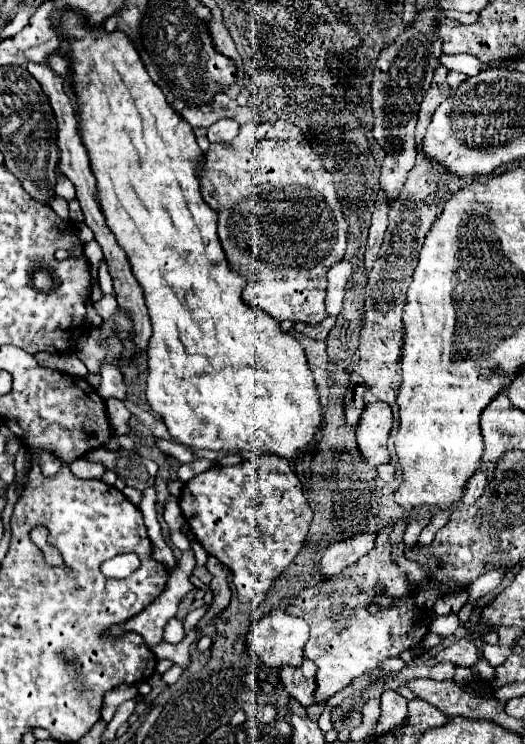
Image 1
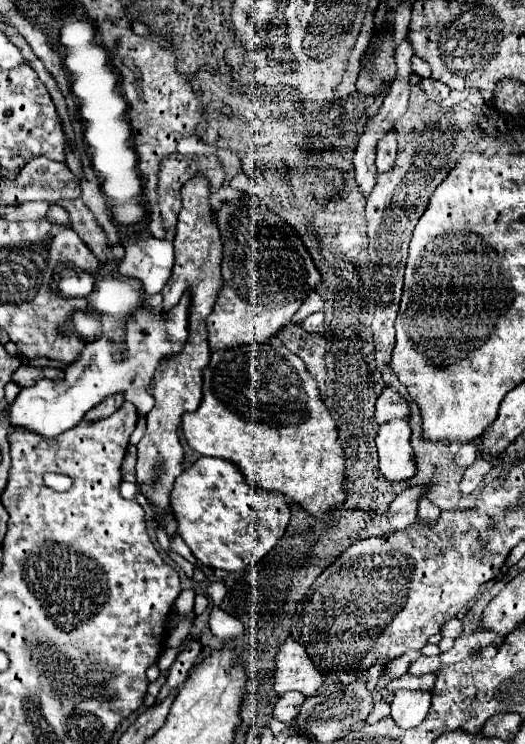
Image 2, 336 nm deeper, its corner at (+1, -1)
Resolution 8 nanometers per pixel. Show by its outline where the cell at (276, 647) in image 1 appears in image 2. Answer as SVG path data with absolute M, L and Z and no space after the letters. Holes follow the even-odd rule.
M287 639L275 661L275 691L285 695L287 691L299 691L305 697L317 693L323 685L323 675L307 657L307 651L295 639Z

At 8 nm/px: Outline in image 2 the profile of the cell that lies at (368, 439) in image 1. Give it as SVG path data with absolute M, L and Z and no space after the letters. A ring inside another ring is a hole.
M397 419L379 427L377 433L379 469L387 481L399 483L415 475L415 453L411 449L409 421Z

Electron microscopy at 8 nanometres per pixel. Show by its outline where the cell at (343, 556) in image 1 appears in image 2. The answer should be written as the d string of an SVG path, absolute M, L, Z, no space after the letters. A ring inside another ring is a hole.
M403 491L401 495L397 495L395 501L393 501L393 505L391 505L393 515L395 515L395 521L393 521L395 531L397 531L397 529L401 531L401 529L409 527L409 525L415 523L415 519L417 519L417 503L403 501L403 499L405 499L403 495L405 495L405 491Z

